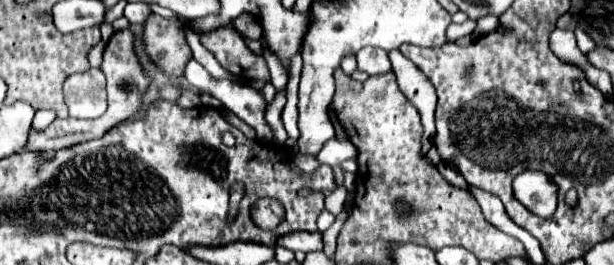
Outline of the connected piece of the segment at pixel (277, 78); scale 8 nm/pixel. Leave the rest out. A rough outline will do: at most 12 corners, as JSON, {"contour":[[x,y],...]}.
{"contour":[[264,45],[266,65],[270,69],[270,81],[276,89],[286,87],[286,73],[280,69],[280,61],[268,53]]}

